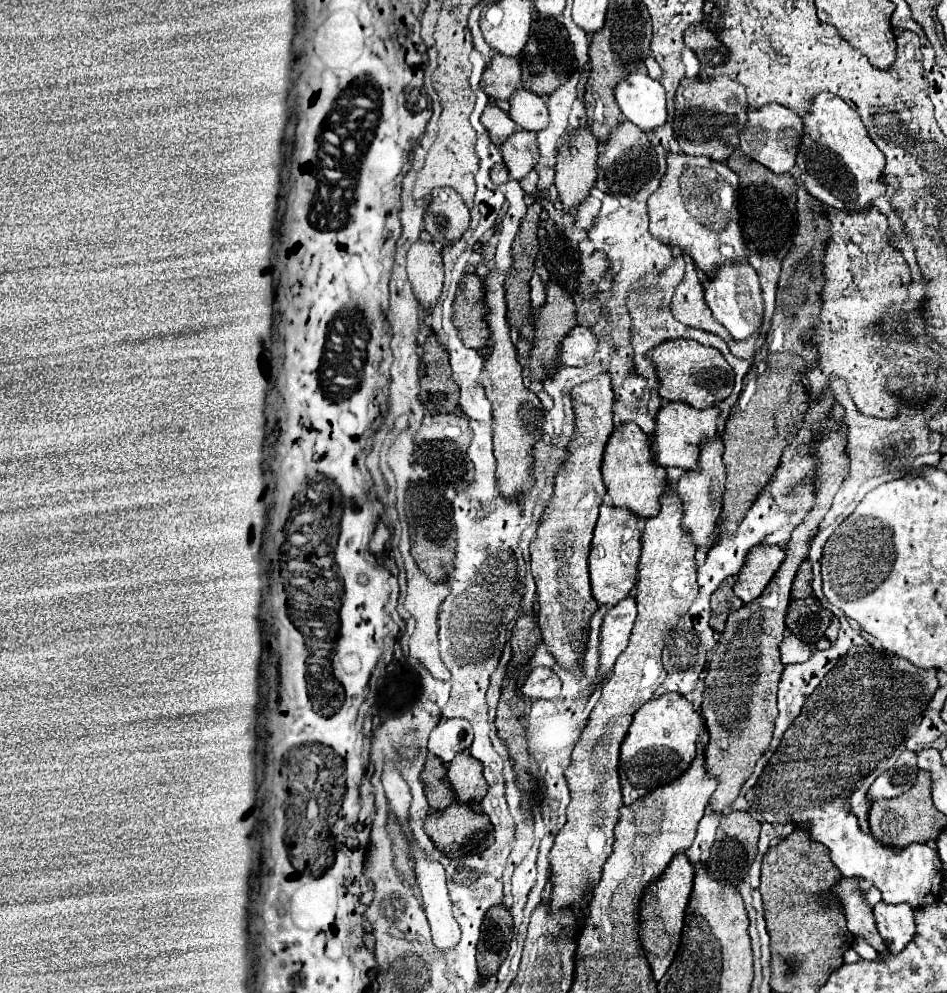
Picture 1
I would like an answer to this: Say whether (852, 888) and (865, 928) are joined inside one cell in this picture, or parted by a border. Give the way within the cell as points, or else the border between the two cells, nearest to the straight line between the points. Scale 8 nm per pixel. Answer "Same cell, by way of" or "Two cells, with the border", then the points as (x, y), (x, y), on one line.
Same cell, by way of (845, 897), (862, 928)

